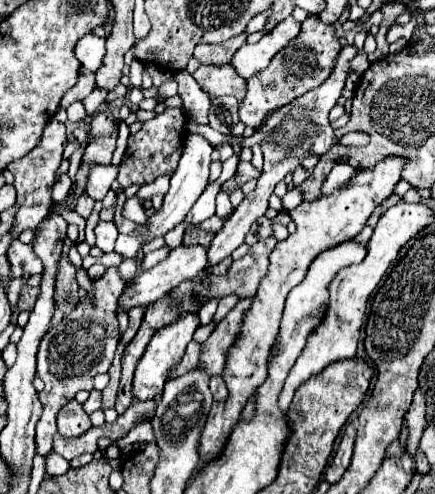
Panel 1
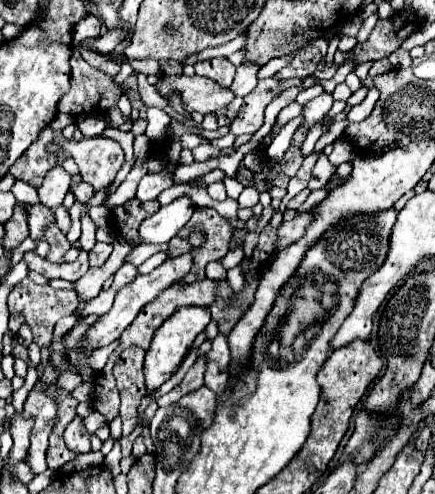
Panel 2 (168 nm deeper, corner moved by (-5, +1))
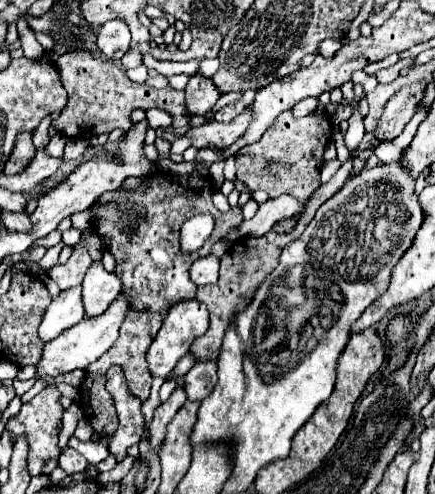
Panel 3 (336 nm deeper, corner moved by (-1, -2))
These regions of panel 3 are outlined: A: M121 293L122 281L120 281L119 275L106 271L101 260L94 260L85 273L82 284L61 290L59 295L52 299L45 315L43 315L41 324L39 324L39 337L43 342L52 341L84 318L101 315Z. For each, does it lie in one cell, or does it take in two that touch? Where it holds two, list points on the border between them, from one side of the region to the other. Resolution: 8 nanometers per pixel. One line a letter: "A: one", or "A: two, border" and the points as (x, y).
A: two, border (82, 284), (81, 299), (86, 317)

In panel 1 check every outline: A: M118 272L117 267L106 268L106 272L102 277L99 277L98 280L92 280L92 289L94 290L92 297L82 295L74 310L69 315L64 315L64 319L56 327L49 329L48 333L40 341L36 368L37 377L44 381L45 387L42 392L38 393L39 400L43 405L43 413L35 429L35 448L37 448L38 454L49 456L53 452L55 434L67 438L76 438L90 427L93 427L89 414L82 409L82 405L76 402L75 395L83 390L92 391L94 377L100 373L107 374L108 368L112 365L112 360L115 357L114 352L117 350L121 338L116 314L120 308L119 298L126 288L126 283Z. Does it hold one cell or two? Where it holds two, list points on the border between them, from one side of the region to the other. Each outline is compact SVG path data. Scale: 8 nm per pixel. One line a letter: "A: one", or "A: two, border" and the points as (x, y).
A: two, border (74, 398), (56, 415), (58, 433)

